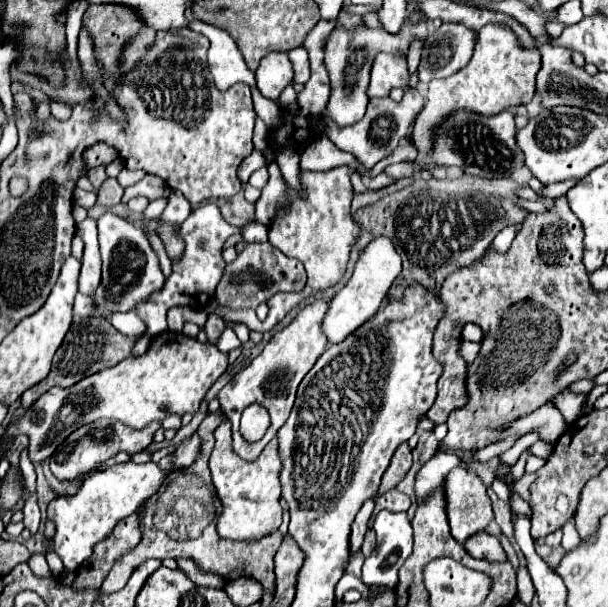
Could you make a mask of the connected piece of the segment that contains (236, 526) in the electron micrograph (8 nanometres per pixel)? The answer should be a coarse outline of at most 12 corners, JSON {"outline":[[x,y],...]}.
{"outline":[[215,430],[209,458],[223,502],[217,532],[263,538],[281,524],[279,442],[253,462]]}

